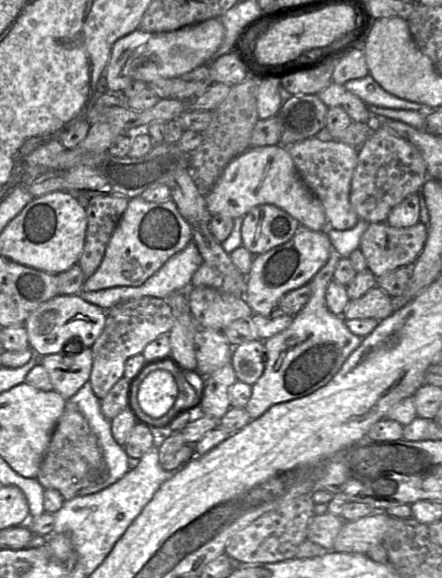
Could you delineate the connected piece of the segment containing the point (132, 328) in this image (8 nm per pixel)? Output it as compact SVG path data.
M152 296L120 302L106 311L105 327L91 347L93 367L89 381L94 394L100 400L124 376L127 360L134 355L142 354L144 348L160 335L168 334L175 322L168 299Z

